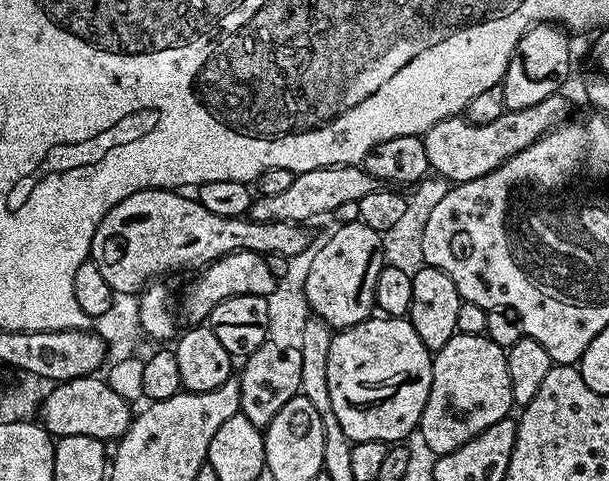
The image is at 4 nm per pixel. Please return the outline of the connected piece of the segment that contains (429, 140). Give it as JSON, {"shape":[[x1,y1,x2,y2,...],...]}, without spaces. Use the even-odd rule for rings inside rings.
{"shape":[[557,93,546,97,546,101,538,101,538,105,530,105,530,109,505,111,498,121,489,121,486,125,474,125,466,117,453,117,438,121,432,128,424,132,422,138,426,145,428,166,437,171,449,184,474,181,502,165,510,157,522,153,540,136,547,135,557,125,569,118,568,103,563,94]]}

